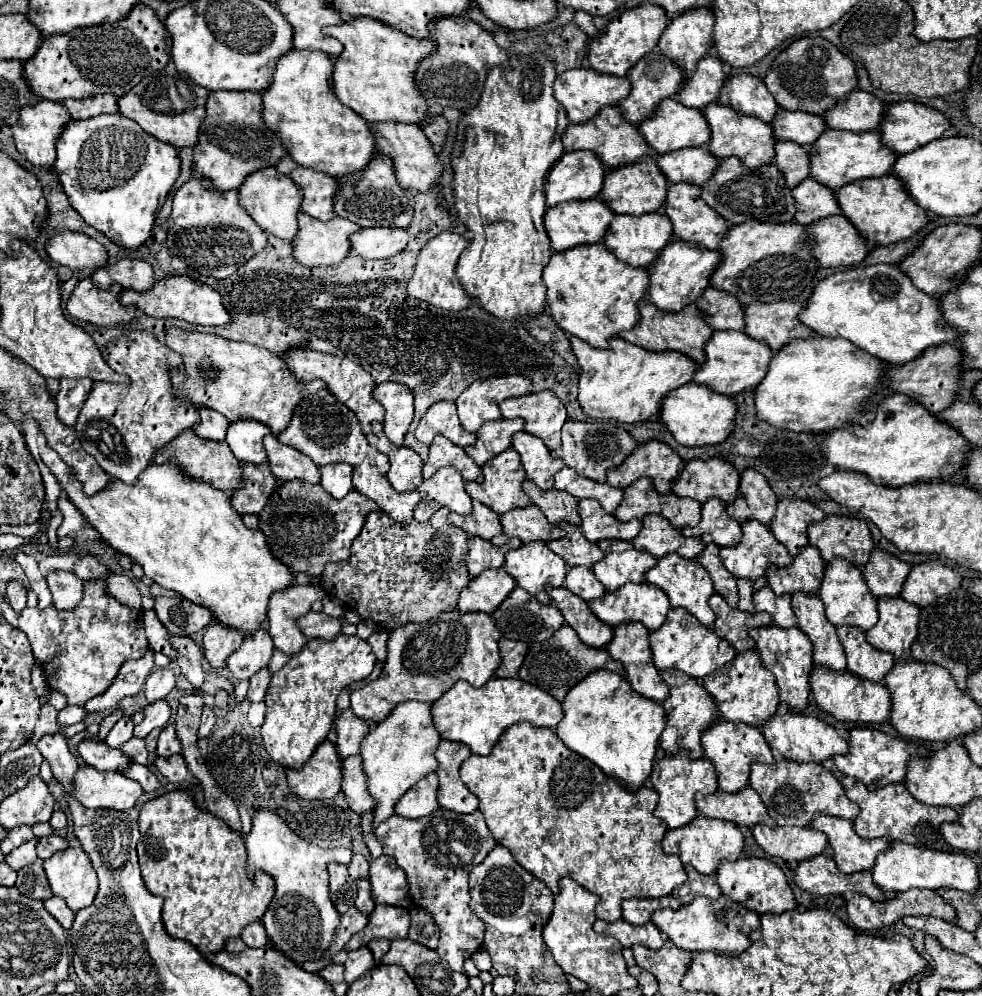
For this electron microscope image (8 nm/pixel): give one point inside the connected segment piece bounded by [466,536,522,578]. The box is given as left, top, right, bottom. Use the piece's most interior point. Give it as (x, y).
(482, 554)

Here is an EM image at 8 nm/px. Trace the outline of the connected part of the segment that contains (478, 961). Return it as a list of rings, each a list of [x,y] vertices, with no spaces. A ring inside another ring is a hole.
[[[478,948],[478,950],[474,952],[472,960],[474,960],[474,964],[476,964],[478,970],[486,970],[486,972],[490,972],[492,964],[490,964],[490,956],[488,956],[488,952],[486,952],[484,948]]]

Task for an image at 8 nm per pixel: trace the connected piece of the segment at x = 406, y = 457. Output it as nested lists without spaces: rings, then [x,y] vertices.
[[[372,422],[372,432],[366,438],[390,458],[390,470],[386,472],[386,478],[396,490],[412,492],[422,484],[422,474],[420,474],[422,460],[412,448],[394,446],[386,438],[380,422]]]

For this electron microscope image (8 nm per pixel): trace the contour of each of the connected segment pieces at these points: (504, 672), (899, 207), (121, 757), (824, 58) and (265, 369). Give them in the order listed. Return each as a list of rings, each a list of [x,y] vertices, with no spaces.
[[[500,638],[500,656],[502,662],[500,666],[494,670],[496,678],[514,678],[518,674],[518,668],[526,656],[528,646],[524,642],[518,640],[508,640],[508,638]]]
[[[888,174],[884,180],[858,180],[836,190],[836,200],[842,214],[858,228],[858,232],[870,240],[872,246],[888,246],[900,240],[908,240],[928,224],[928,214],[914,202],[904,184]]]
[[[86,738],[82,740],[78,746],[78,756],[98,768],[98,770],[112,770],[112,772],[120,772],[120,770],[126,770],[128,764],[130,764],[130,758],[126,754],[122,754],[118,748],[110,748],[108,744],[104,742],[94,742],[92,738]]]
[[[810,36],[792,42],[780,52],[768,70],[764,84],[782,108],[824,114],[840,100],[840,96],[848,96],[858,86],[858,76],[852,58],[842,54],[832,42],[820,36]]]
[[[176,326],[166,330],[164,342],[168,348],[182,356],[182,398],[190,398],[194,406],[206,404],[208,408],[224,414],[230,422],[258,420],[270,426],[272,434],[278,434],[288,426],[294,406],[302,398],[326,387],[320,379],[302,384],[280,356],[246,342],[232,342],[214,334],[180,330]]]

